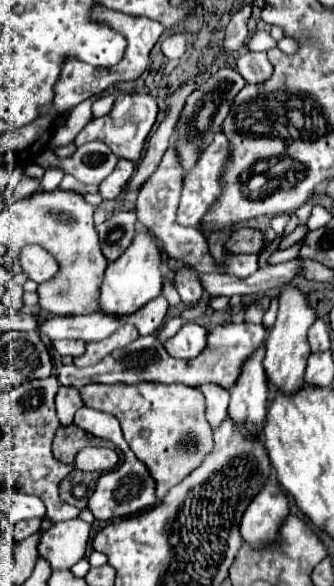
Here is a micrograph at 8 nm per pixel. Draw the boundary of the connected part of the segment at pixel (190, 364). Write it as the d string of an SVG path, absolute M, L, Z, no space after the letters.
M227 323L217 325L207 335L207 345L199 357L181 361L169 357L161 341L155 335L145 335L135 339L131 345L123 349L115 349L103 361L93 367L75 367L61 365L59 367L59 383L67 387L81 387L87 383L137 383L137 381L155 381L155 383L187 383L189 387L201 387L203 383L217 383L223 389L231 389L233 381L241 375L241 365L255 353L257 347L263 345L267 337L265 325L249 325L249 323Z

